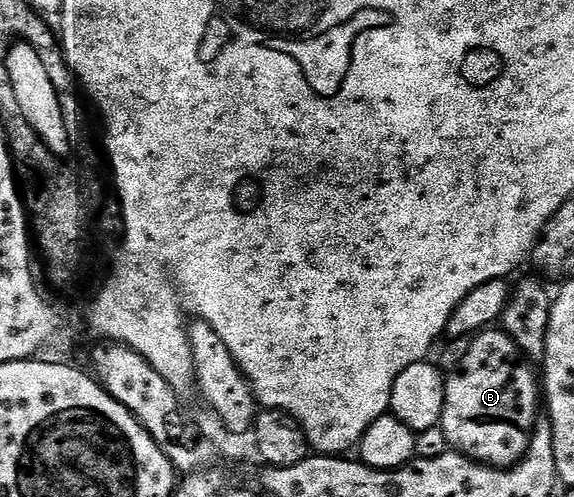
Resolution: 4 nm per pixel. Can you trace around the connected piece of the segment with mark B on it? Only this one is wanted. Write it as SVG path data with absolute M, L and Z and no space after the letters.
M484 330L471 340L469 346L469 354L465 354L465 358L461 358L461 362L450 369L449 375L446 377L447 385L445 386L445 410L443 411L443 419L441 426L445 430L445 438L447 439L448 449L460 452L462 456L467 456L470 460L477 460L480 464L490 464L492 466L510 466L524 454L527 453L527 448L531 445L531 434L535 430L535 421L541 416L541 380L531 368L522 352L520 352L517 342L513 342L513 338L509 338L509 334L502 330Z

